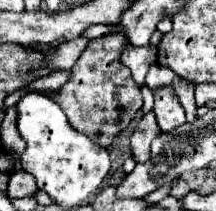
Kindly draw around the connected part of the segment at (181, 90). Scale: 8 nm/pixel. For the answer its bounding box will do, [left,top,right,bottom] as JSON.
[171,76,198,123]

